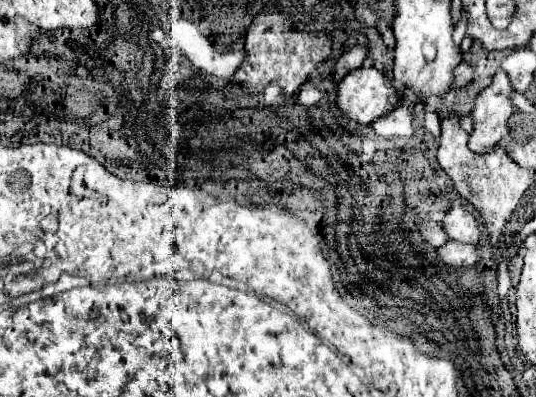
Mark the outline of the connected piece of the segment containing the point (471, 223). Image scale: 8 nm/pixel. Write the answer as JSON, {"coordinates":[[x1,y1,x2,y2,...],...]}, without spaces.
{"coordinates":[[454,206,446,212,442,220,442,228,446,230,448,240,462,244,478,244,480,240,480,222,474,212,468,212,464,206]]}

